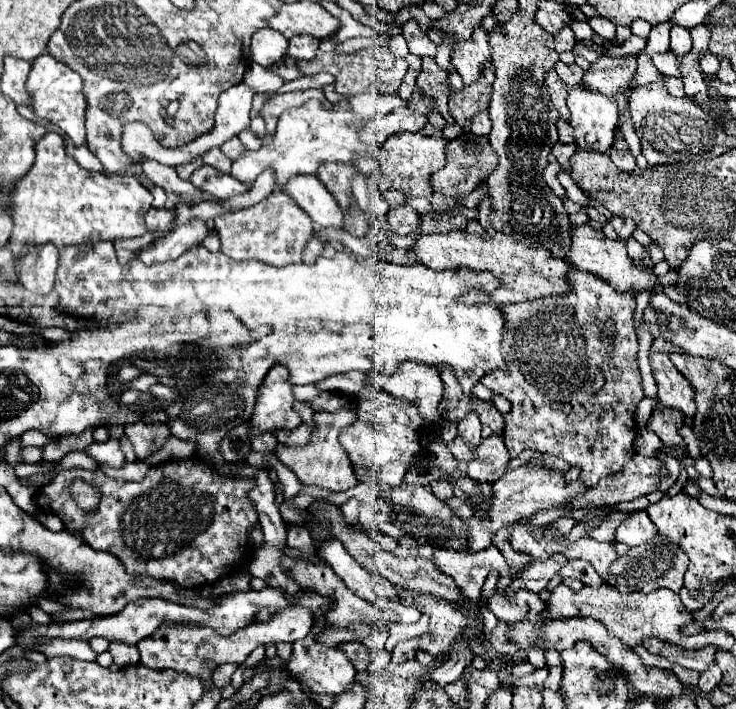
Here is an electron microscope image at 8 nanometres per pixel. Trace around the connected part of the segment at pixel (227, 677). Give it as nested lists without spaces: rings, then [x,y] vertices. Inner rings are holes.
[[[221,665],[221,667],[217,667],[215,669],[215,685],[219,689],[223,689],[225,685],[229,685],[231,683],[231,675],[233,675],[235,669],[237,669],[237,665]]]

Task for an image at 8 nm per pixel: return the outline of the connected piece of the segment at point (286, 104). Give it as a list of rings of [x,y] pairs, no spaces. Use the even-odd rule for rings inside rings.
[[[307,89],[307,91],[297,91],[297,93],[279,93],[279,95],[273,95],[271,99],[267,99],[265,105],[263,105],[263,109],[261,109],[261,117],[265,119],[267,133],[273,135],[275,125],[277,125],[279,117],[285,111],[289,111],[293,107],[301,107],[309,99],[321,99],[321,101],[325,101],[321,89]]]

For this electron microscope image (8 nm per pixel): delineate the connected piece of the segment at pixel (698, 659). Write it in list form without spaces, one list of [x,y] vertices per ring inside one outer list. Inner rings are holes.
[[[645,639],[643,645],[645,645],[645,649],[647,649],[649,653],[663,655],[663,657],[667,657],[671,663],[677,663],[677,665],[687,667],[687,669],[705,671],[705,669],[709,669],[709,667],[715,665],[717,647],[713,647],[713,645],[707,645],[707,647],[703,647],[703,649],[695,649],[695,651],[687,651],[687,649],[669,645],[669,643],[661,643],[659,639]]]

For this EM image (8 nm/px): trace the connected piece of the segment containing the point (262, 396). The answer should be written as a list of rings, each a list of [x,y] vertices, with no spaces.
[[[275,365],[269,369],[257,397],[255,413],[251,417],[251,435],[275,429],[295,429],[301,425],[299,413],[293,409],[293,385],[289,383],[289,369]]]

